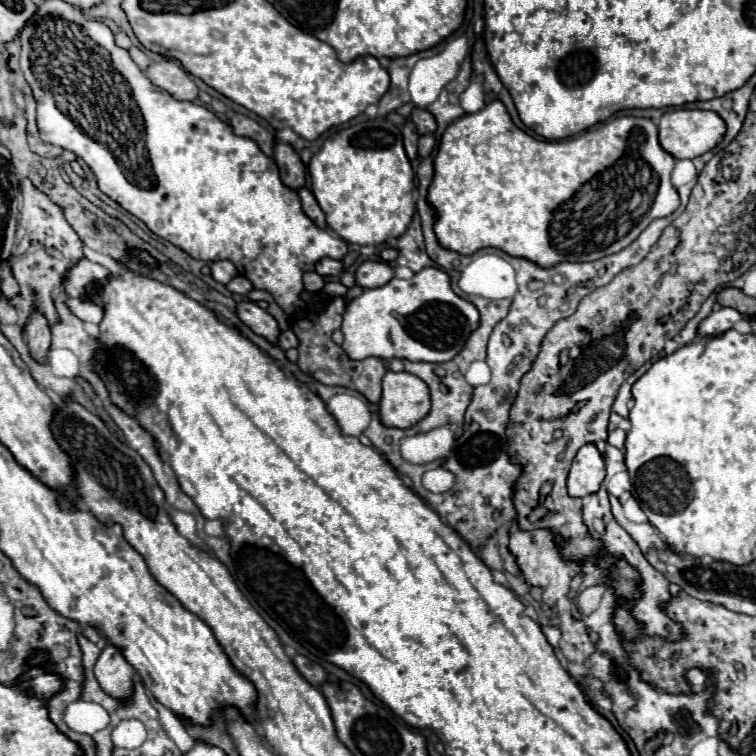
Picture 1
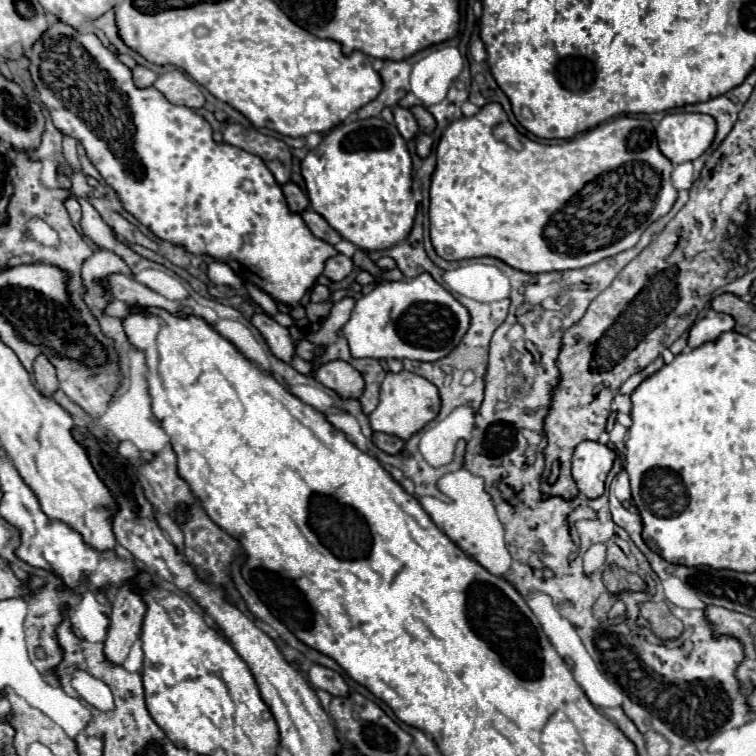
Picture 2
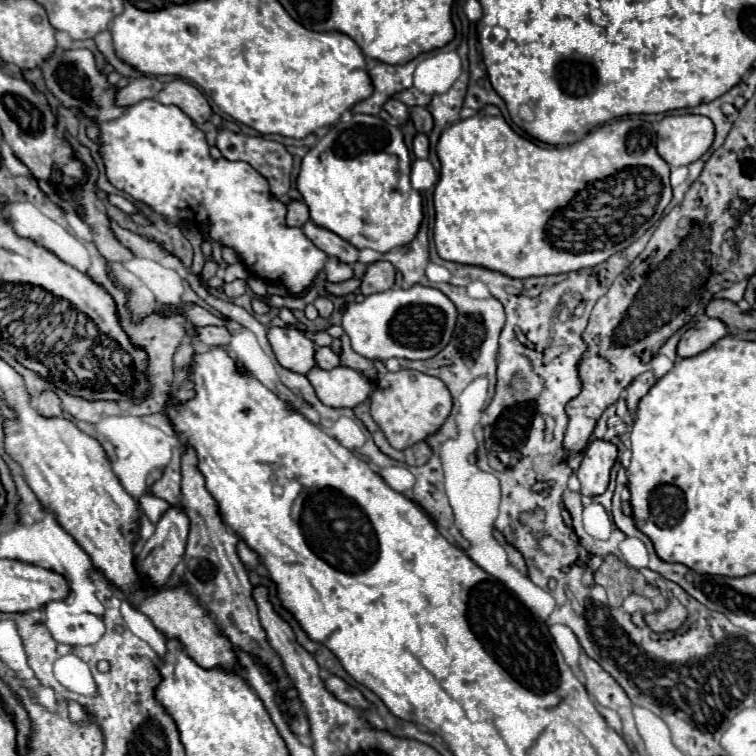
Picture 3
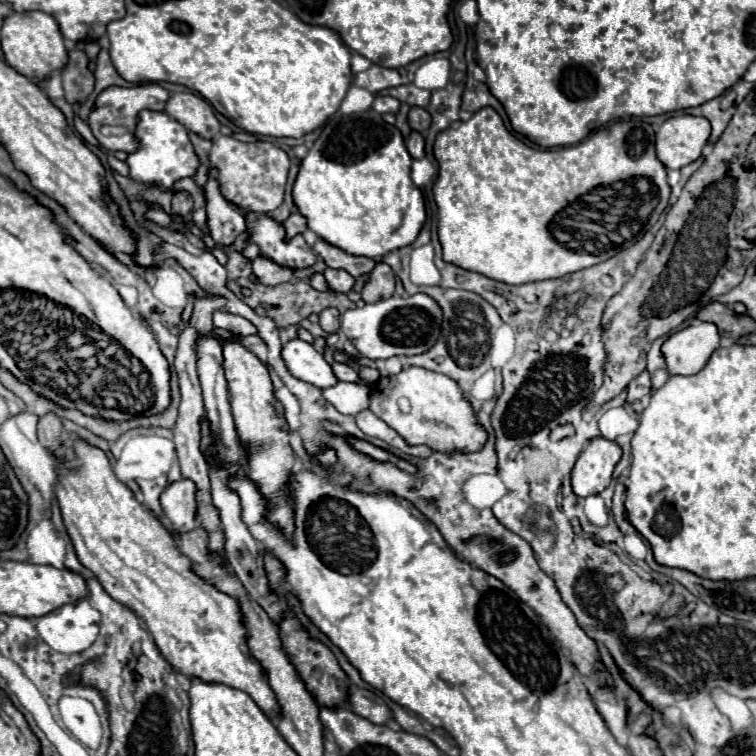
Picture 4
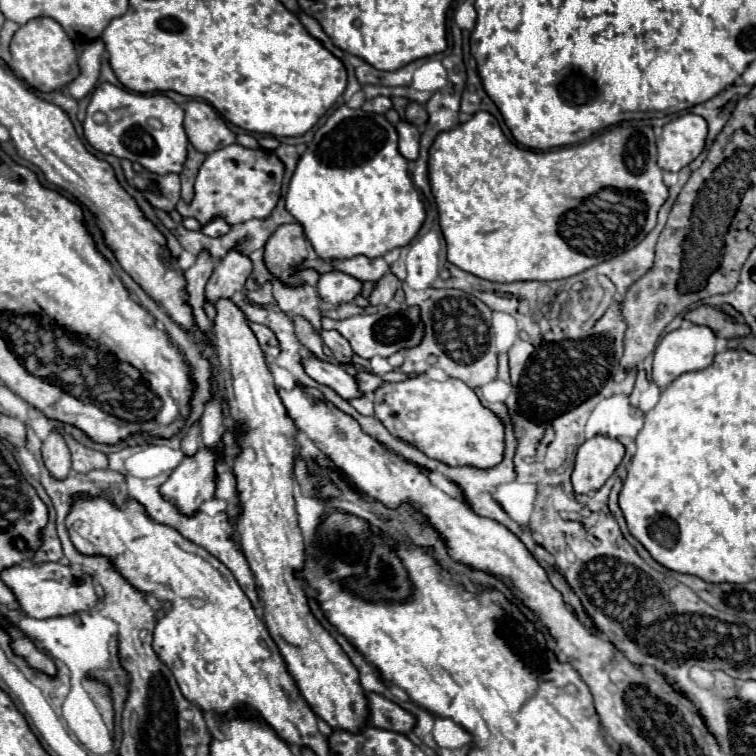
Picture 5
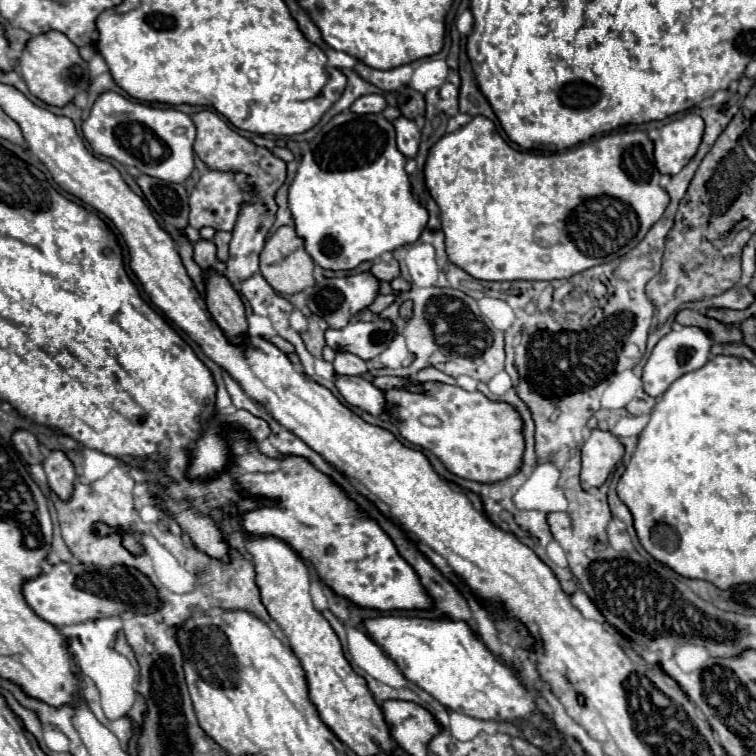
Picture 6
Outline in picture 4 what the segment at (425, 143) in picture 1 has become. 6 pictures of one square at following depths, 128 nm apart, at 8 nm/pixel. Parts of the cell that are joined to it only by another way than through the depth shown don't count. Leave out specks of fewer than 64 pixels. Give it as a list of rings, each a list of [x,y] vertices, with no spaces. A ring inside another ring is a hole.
[[[412,132],[406,140],[406,148],[412,158],[424,158],[424,138],[420,132]]]

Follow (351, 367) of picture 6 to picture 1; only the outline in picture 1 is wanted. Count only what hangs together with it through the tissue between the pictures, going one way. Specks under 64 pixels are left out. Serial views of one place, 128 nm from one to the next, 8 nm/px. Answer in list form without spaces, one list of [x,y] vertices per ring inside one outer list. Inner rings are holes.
[[[306,272],[302,280],[304,280],[304,288],[306,288],[308,292],[318,292],[318,290],[322,290],[322,286],[324,286],[322,276],[318,276],[316,272]]]

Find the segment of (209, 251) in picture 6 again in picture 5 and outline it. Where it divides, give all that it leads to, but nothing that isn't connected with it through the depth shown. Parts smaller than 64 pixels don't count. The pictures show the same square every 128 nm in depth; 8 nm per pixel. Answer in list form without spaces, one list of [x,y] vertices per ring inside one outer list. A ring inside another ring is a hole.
[[[202,252],[198,258],[196,258],[196,264],[184,274],[186,278],[186,296],[188,296],[188,306],[192,310],[192,316],[194,316],[194,324],[196,324],[196,330],[204,332],[206,336],[212,334],[212,322],[206,318],[206,312],[204,312],[204,288],[206,288],[206,282],[212,274],[212,262],[210,262],[210,256],[206,252]]]

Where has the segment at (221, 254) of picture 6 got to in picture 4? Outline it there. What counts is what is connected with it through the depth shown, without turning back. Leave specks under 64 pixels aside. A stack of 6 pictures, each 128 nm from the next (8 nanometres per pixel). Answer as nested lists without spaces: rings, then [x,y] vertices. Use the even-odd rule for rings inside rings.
[[[208,168],[208,180],[204,186],[206,202],[208,202],[208,228],[210,236],[220,246],[232,246],[238,234],[244,232],[244,216],[220,194],[218,188],[218,172],[216,168]]]

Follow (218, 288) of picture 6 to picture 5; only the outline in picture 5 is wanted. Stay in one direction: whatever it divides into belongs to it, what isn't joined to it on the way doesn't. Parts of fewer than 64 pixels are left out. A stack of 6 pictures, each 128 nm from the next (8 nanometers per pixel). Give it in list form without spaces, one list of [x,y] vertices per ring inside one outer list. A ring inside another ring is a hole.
[[[218,300],[216,312],[214,344],[220,358],[226,404],[234,420],[236,444],[240,448],[232,462],[238,480],[238,498],[242,504],[236,530],[242,552],[256,578],[258,596],[264,600],[264,624],[302,698],[314,714],[326,720],[334,730],[358,732],[368,720],[368,702],[358,680],[358,670],[352,666],[338,642],[310,614],[304,582],[294,576],[306,560],[292,490],[294,462],[298,456],[298,430],[278,396],[264,352],[240,308],[232,300]]]

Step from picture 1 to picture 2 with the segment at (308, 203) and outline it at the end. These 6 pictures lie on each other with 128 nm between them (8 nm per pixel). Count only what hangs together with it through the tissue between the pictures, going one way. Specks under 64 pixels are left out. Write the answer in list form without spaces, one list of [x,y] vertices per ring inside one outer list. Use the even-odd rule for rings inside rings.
[[[306,208],[302,218],[304,218],[304,222],[308,224],[308,228],[312,230],[314,236],[318,236],[318,238],[322,238],[322,240],[326,240],[330,244],[338,244],[342,240],[342,236],[318,212],[314,212],[312,208]]]

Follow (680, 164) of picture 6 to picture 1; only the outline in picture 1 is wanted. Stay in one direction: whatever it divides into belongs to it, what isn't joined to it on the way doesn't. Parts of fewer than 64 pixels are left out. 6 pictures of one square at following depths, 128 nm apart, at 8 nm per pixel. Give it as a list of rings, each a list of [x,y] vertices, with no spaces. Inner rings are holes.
[[[668,110],[662,114],[660,124],[660,144],[666,152],[670,152],[674,158],[696,158],[700,154],[710,152],[716,144],[722,142],[724,138],[724,120],[720,120],[720,116],[716,116],[716,112],[710,110]]]

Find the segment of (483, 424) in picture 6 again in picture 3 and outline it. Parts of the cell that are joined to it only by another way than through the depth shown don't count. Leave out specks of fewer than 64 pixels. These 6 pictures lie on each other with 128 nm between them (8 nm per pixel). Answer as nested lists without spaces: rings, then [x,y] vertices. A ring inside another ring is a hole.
[[[404,368],[380,376],[380,380],[374,384],[370,400],[374,422],[386,434],[388,442],[398,450],[404,450],[436,432],[452,410],[452,396],[442,380]]]

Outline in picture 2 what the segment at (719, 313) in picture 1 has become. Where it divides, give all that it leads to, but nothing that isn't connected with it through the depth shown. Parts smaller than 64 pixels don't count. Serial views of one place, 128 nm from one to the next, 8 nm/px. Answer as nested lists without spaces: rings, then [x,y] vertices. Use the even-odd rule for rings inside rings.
[[[712,312],[710,318],[702,318],[698,320],[692,330],[690,330],[690,338],[688,338],[688,346],[690,348],[698,348],[702,346],[704,342],[710,342],[710,340],[716,340],[724,330],[732,330],[734,328],[734,318],[728,316],[728,314],[718,314],[718,312]]]

